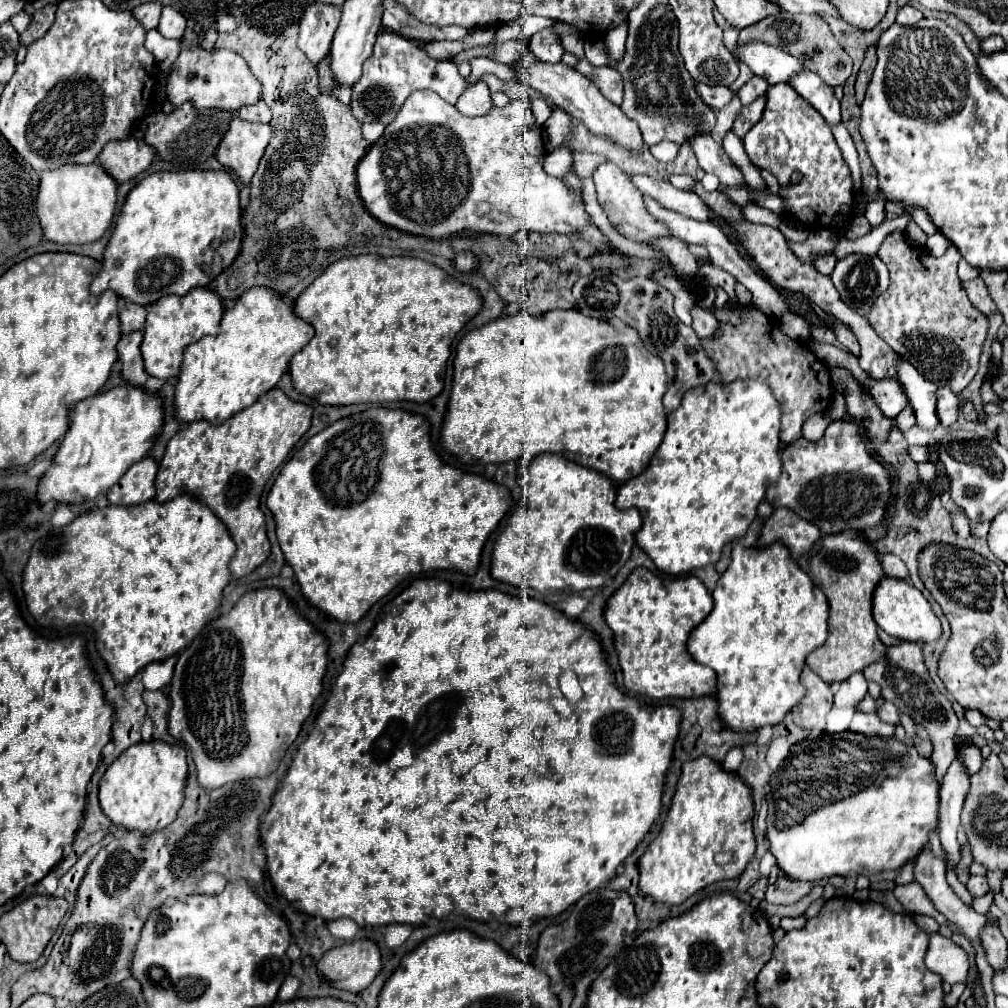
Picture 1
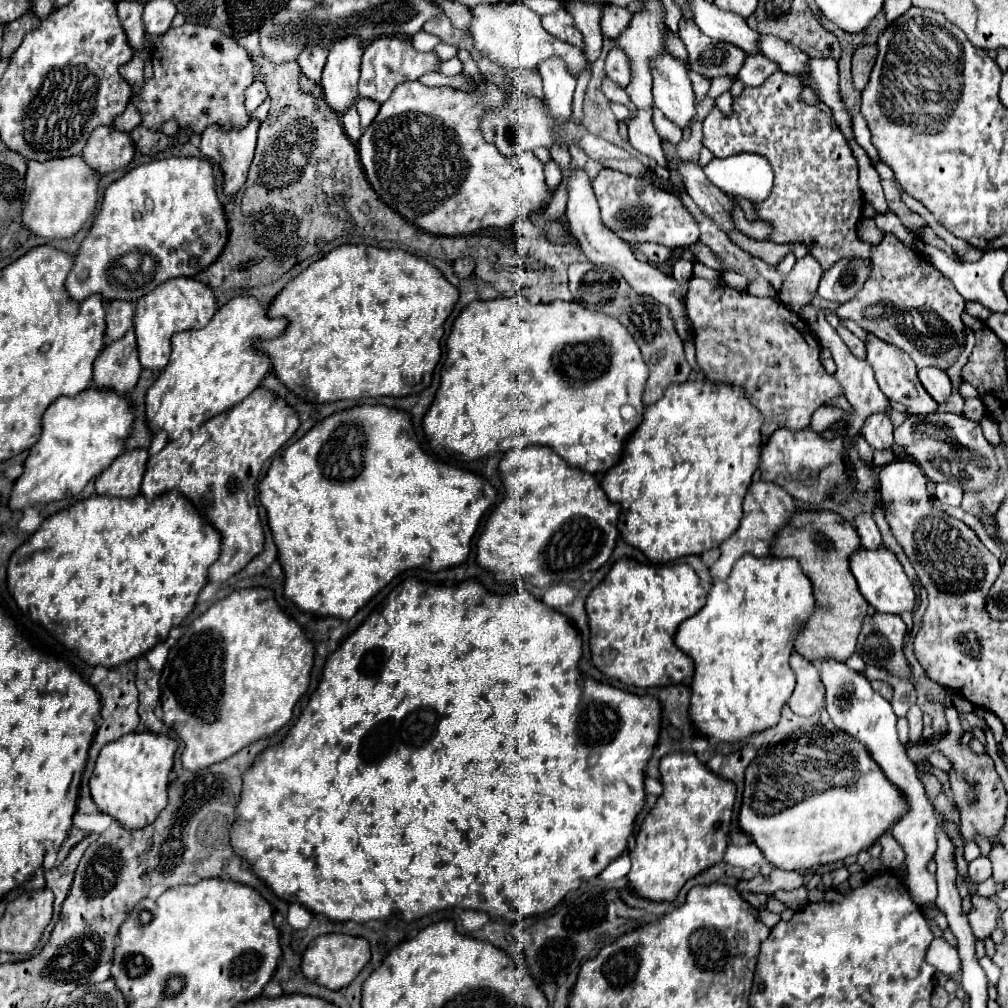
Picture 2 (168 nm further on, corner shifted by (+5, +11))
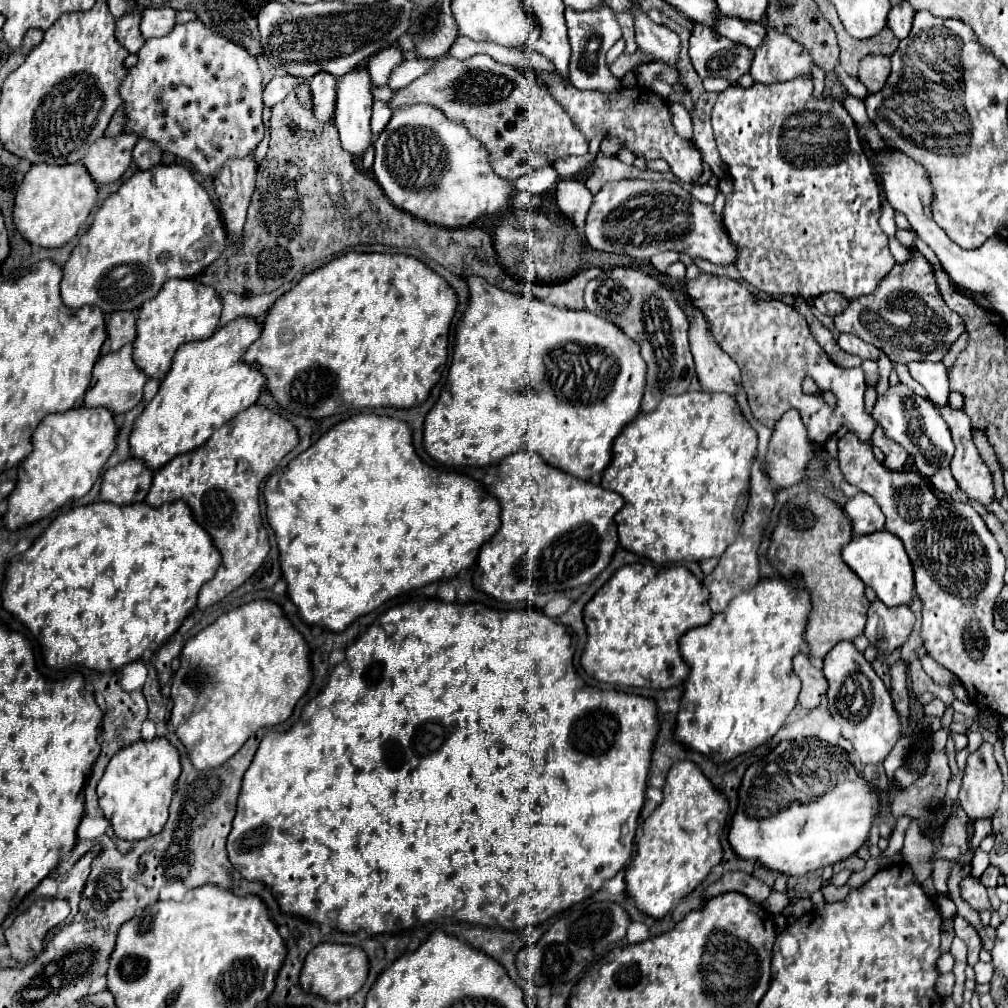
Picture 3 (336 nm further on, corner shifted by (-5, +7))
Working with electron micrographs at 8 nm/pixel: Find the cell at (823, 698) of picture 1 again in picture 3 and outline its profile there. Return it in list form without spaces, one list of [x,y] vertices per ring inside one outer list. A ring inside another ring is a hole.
[[[798,652],[794,656],[794,674],[800,678],[802,682],[802,690],[800,690],[800,698],[798,702],[804,708],[814,708],[820,706],[820,702],[826,696],[826,678],[822,674],[822,670],[814,668],[808,660],[808,654]]]

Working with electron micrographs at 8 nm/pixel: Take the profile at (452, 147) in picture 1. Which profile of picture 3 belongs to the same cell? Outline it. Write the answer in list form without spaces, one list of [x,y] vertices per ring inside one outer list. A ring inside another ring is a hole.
[[[416,104],[414,108],[404,108],[402,112],[394,112],[390,124],[374,142],[376,160],[374,160],[374,178],[380,180],[380,188],[396,204],[400,210],[418,216],[430,224],[446,226],[446,228],[464,228],[474,222],[478,216],[492,214],[504,210],[510,204],[514,186],[506,184],[506,180],[498,180],[494,170],[490,168],[490,160],[486,156],[486,148],[474,140],[462,124],[450,124],[438,108],[430,108],[428,104]]]

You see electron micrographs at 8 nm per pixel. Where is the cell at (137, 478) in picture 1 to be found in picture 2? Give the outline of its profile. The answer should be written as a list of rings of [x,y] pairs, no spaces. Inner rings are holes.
[[[128,450],[118,456],[116,462],[110,464],[98,478],[96,478],[96,494],[110,494],[110,496],[138,496],[142,476],[146,472],[148,450]]]

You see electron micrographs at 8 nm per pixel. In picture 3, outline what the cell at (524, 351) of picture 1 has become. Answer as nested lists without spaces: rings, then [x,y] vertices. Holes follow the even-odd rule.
[[[478,276],[468,278],[468,288],[470,288],[470,306],[458,322],[456,344],[454,344],[456,356],[452,354],[452,366],[448,370],[446,386],[444,386],[438,402],[432,406],[432,410],[426,414],[426,420],[424,420],[424,448],[426,448],[426,452],[436,462],[446,464],[446,466],[482,466],[482,468],[486,468],[486,466],[496,466],[498,460],[506,458],[510,452],[528,448],[530,452],[538,454],[546,464],[550,464],[550,466],[554,464],[554,468],[568,472],[572,476],[578,476],[582,480],[590,480],[590,474],[604,472],[612,460],[614,438],[640,412],[640,402],[642,402],[644,386],[646,386],[646,364],[640,356],[638,344],[634,344],[634,340],[630,340],[618,326],[610,324],[608,320],[602,320],[596,314],[590,314],[588,310],[576,312],[576,310],[556,308],[556,306],[544,304],[532,296],[522,296],[522,294],[512,294],[512,292],[500,290]]]

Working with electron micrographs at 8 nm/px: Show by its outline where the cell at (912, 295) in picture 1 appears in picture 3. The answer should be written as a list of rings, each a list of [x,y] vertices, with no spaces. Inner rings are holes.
[[[914,254],[904,266],[894,266],[872,294],[850,300],[848,308],[834,316],[834,326],[838,332],[854,334],[874,344],[894,364],[908,364],[910,360],[940,362],[952,342],[964,332],[962,318],[942,300],[932,268],[922,254]]]

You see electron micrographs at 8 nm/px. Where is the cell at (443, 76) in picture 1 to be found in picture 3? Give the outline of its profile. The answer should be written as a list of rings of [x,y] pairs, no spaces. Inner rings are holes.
[[[394,46],[390,48],[384,48],[380,50],[378,54],[374,54],[370,60],[368,60],[368,74],[370,74],[370,80],[376,84],[376,86],[384,86],[388,82],[388,76],[390,76],[390,70],[400,64],[404,58],[402,58],[402,52]]]

